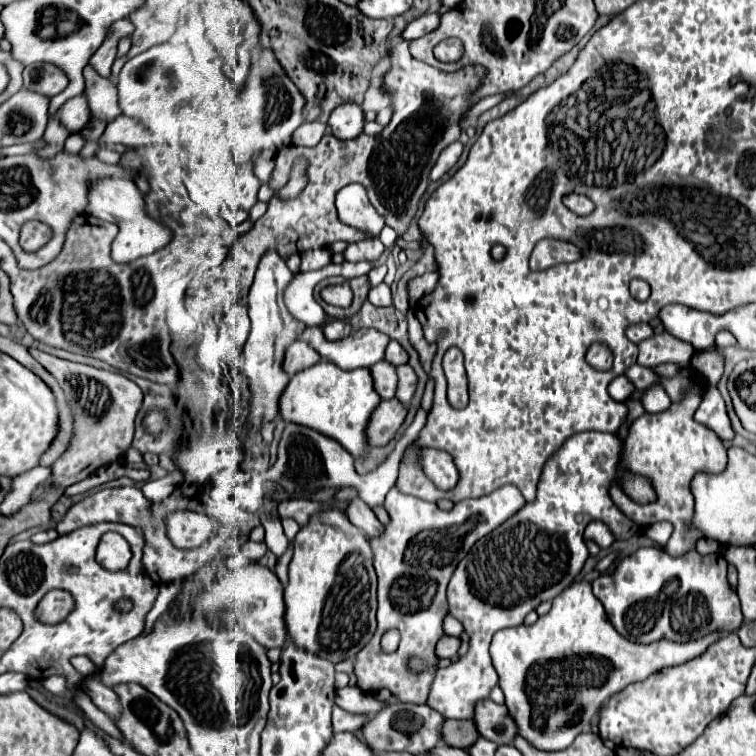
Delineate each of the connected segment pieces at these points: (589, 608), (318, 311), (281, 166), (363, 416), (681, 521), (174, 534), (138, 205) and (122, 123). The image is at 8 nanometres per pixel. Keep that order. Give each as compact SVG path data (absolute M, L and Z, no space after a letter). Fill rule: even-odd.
M577 581L553 599L551 611L545 617L539 617L535 625L501 629L499 633L495 633L491 643L491 659L499 673L499 687L505 693L505 707L509 709L517 725L517 735L521 735L525 741L529 741L529 745L539 751L563 751L573 743L579 733L589 731L593 715L601 709L605 701L609 701L611 695L623 691L629 683L647 679L659 669L675 667L703 655L705 649L713 645L719 637L721 633L709 633L699 641L687 643L673 643L667 639L649 645L631 643L621 637L607 621L605 609L601 601L593 595L591 585L585 581Z
M329 265L317 271L295 273L291 285L287 285L285 289L285 305L289 313L293 313L293 317L303 321L305 325L321 325L325 321L325 311L313 299L313 287L329 275L341 275L341 267Z
M401 41L393 45L389 53L391 67L383 77L381 91L391 97L393 117L379 135L359 135L351 141L341 141L335 139L331 133L325 133L315 147L287 145L277 151L269 187L281 189L289 179L293 161L301 155L307 157L311 163L307 171L309 185L297 199L271 199L269 211L253 223L249 233L239 235L233 243L231 251L221 263L221 271L225 271L225 281L237 291L239 297L247 295L259 257L267 249L277 249L281 257L289 257L291 253L317 249L333 241L357 243L365 239L365 233L355 227L343 225L337 217L335 195L341 187L349 183L361 183L369 191L371 205L377 209L379 215L387 219L387 225L391 225L397 233L407 231L407 225L417 211L417 203L425 193L427 175L435 165L439 153L459 139L459 121L463 117L463 111L469 107L469 95L479 87L479 81L485 73L479 65L465 67L457 73L443 73L423 61L413 59L407 47L409 41ZM429 95L443 95L443 111L437 111L437 107L435 111L431 111L431 107L425 107L425 117L419 117L423 103L431 103L431 99L425 99Z
M319 361L289 379L287 389L281 393L279 413L285 423L299 423L303 427L315 429L317 433L341 443L351 455L359 457L367 451L365 427L379 401L381 399L373 389L369 369L343 371L329 361Z
M693 381L689 389L683 395L683 401L673 403L671 409L655 415L641 415L635 419L635 423L629 425L629 433L625 439L647 439L647 441L625 441L623 455L621 455L621 467L647 477L657 493L657 499L651 505L639 505L633 499L625 495L625 491L619 487L619 483L613 483L609 489L611 501L617 505L617 509L631 519L637 525L651 525L657 521L669 521L673 523L674 531L665 546L665 551L673 556L685 555L695 549L695 543L703 537L699 529L693 527L693 493L691 493L691 481L697 473L721 473L727 467L727 449L723 441L705 425L697 423L693 419L695 409L699 407L703 399L703 385L699 381Z
M173 511L165 517L167 537L179 549L193 549L208 541L221 527L221 523L209 515L195 511Z
M121 179L95 181L89 191L89 215L99 217L103 221L111 221L119 227L119 235L113 241L113 253L111 253L117 263L129 263L137 257L151 255L169 245L169 241L173 239L169 227L147 215L143 193L131 181L121 181Z
M119 115L115 121L111 121L107 125L105 133L101 135L101 139L97 143L99 143L99 147L115 145L115 143L121 143L121 145L127 145L127 147L141 147L141 145L149 145L151 137L133 119Z

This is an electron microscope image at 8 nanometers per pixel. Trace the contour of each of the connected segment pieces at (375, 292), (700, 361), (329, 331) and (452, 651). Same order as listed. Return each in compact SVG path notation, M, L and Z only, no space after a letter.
M379 283L377 287L371 287L367 299L369 299L373 305L377 305L377 307L389 307L389 305L391 305L391 289L389 289L389 285Z
M709 347L707 351L699 351L693 355L691 359L691 367L695 369L695 373L699 377L703 377L705 383L709 385L717 385L721 375L723 375L723 365L725 365L725 357L719 351L719 347Z
M327 319L323 331L329 341L337 341L351 333L351 325L347 325L347 321L341 321L341 319Z
M443 635L439 639L439 645L435 645L435 655L439 659L453 659L457 655L457 649L459 649L459 639Z

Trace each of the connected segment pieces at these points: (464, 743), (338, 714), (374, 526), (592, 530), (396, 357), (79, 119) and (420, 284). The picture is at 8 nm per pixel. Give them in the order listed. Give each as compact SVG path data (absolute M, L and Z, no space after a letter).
M447 719L443 723L443 741L451 747L457 749L467 749L477 741L479 733L475 729L475 723L471 719L457 721L457 719Z
M335 707L333 709L333 715L331 715L331 723L333 723L333 729L335 731L351 731L351 733L357 733L365 721L367 721L367 717L351 715L351 713L343 711L341 707Z
M353 497L353 499L349 501L345 513L347 513L349 521L351 521L353 525L357 525L357 527L359 527L365 535L369 535L369 537L379 535L381 529L383 529L383 525L379 523L379 519L377 519L375 513L371 511L371 507L369 507L365 501L361 501L359 497Z
M601 521L590 522L584 531L584 538L594 540L602 549L609 548L615 541L608 526Z
M391 341L385 349L385 361L389 361L391 365L403 365L407 363L407 353L397 341Z
M85 93L65 101L65 105L57 111L57 121L71 133L81 133L83 127L89 123L89 105Z
M425 273L421 277L415 277L407 283L407 297L409 301L417 301L419 297L431 293L435 289L435 283L437 283L439 275L437 273Z

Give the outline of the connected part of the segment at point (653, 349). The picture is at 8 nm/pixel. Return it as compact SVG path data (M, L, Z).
M669 333L651 335L649 339L639 343L639 359L637 363L643 367L657 367L661 363L675 363L677 367L687 367L693 351L685 341L677 341Z

